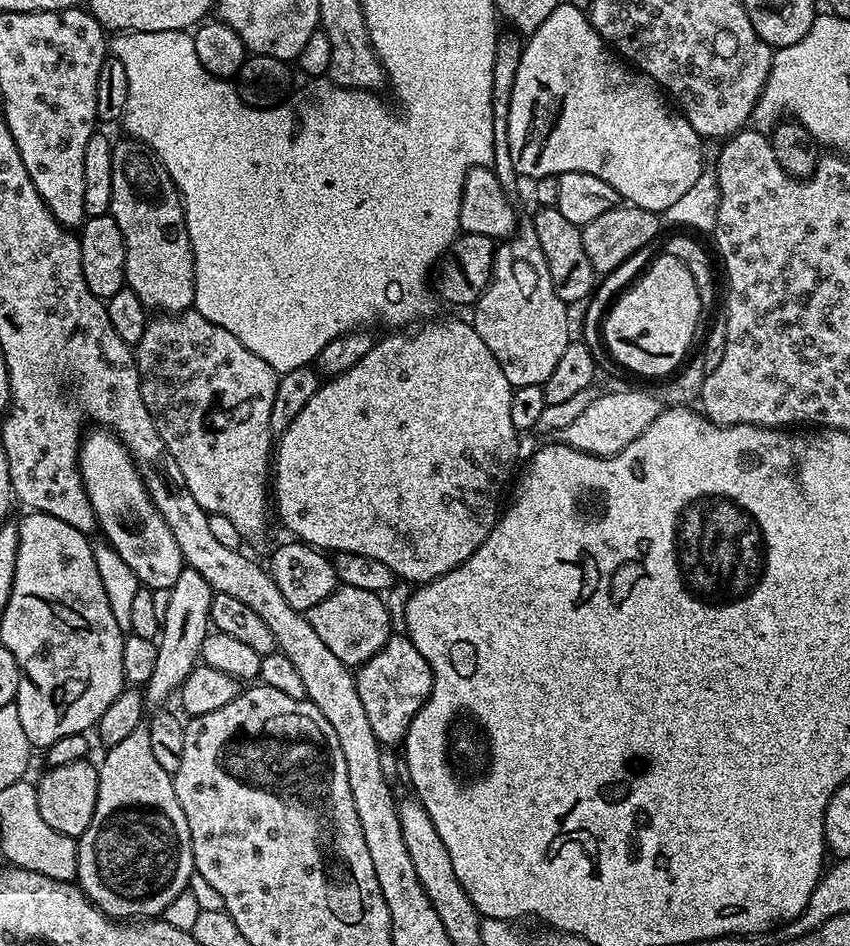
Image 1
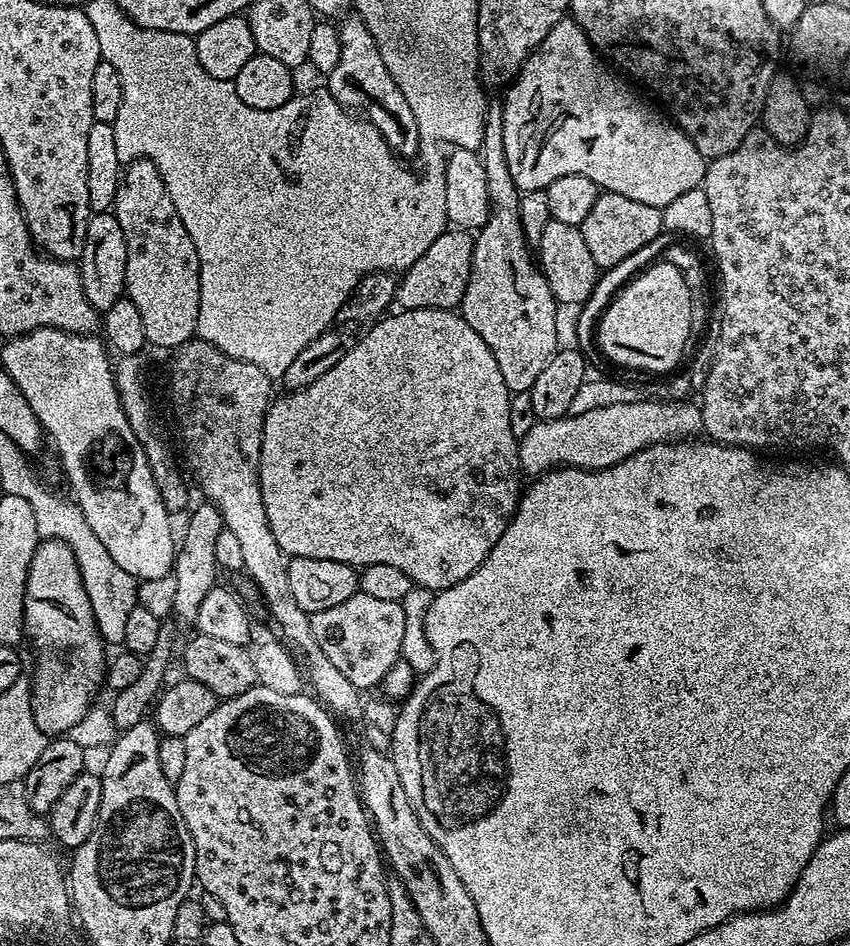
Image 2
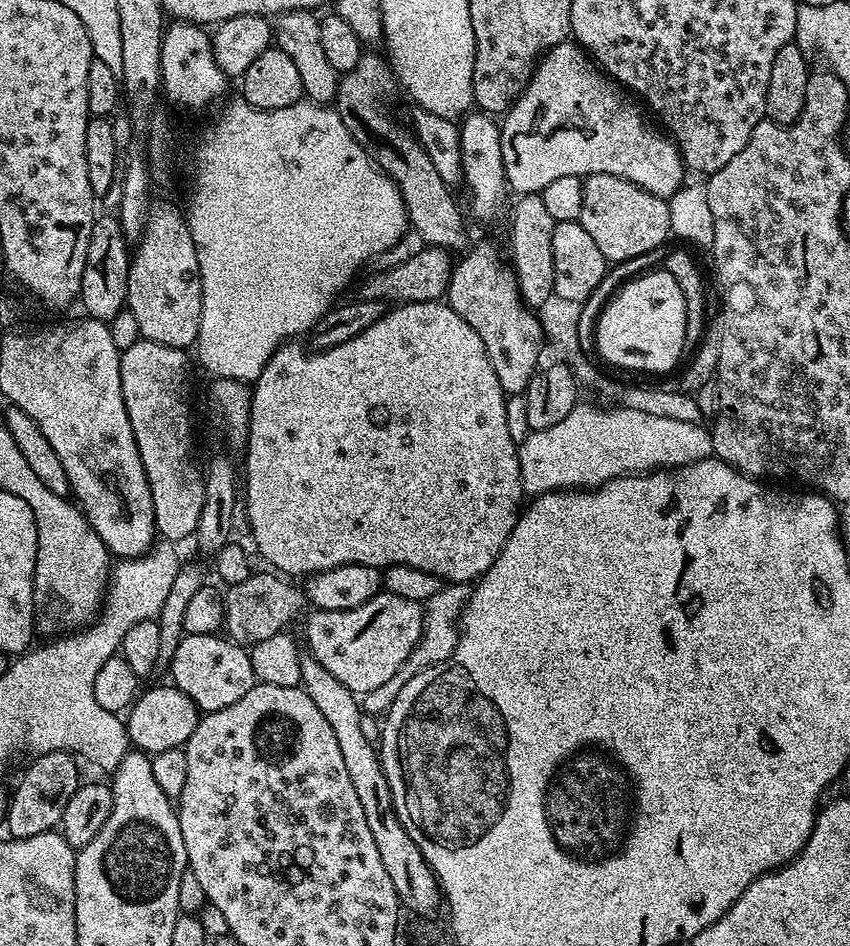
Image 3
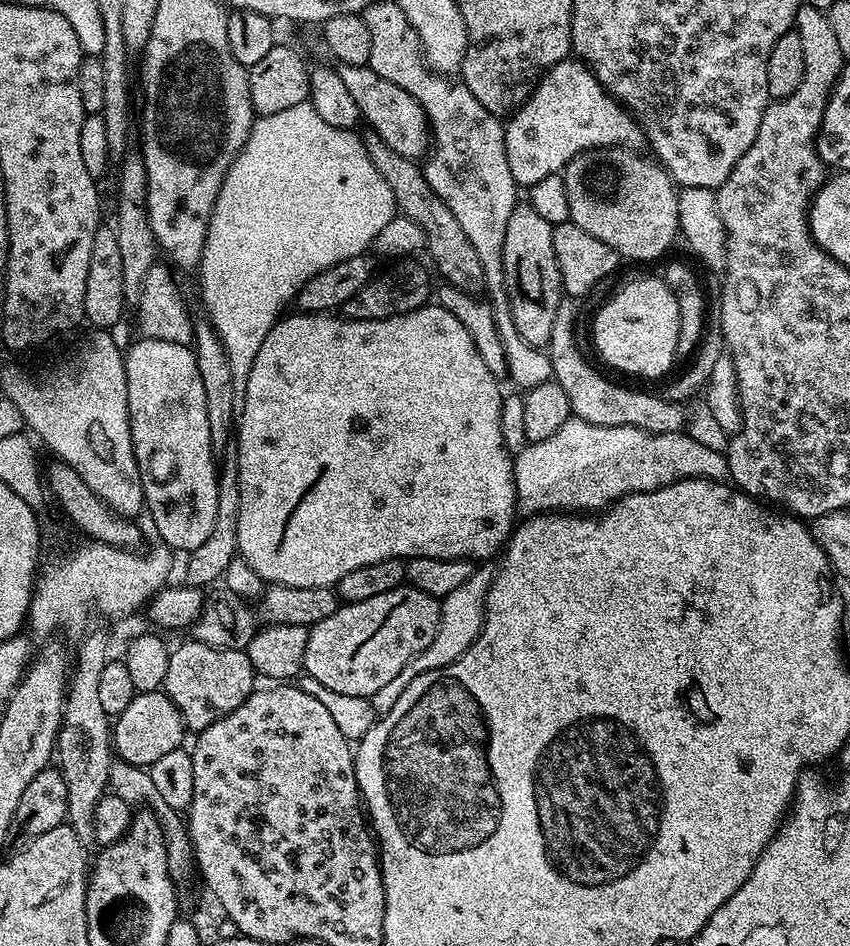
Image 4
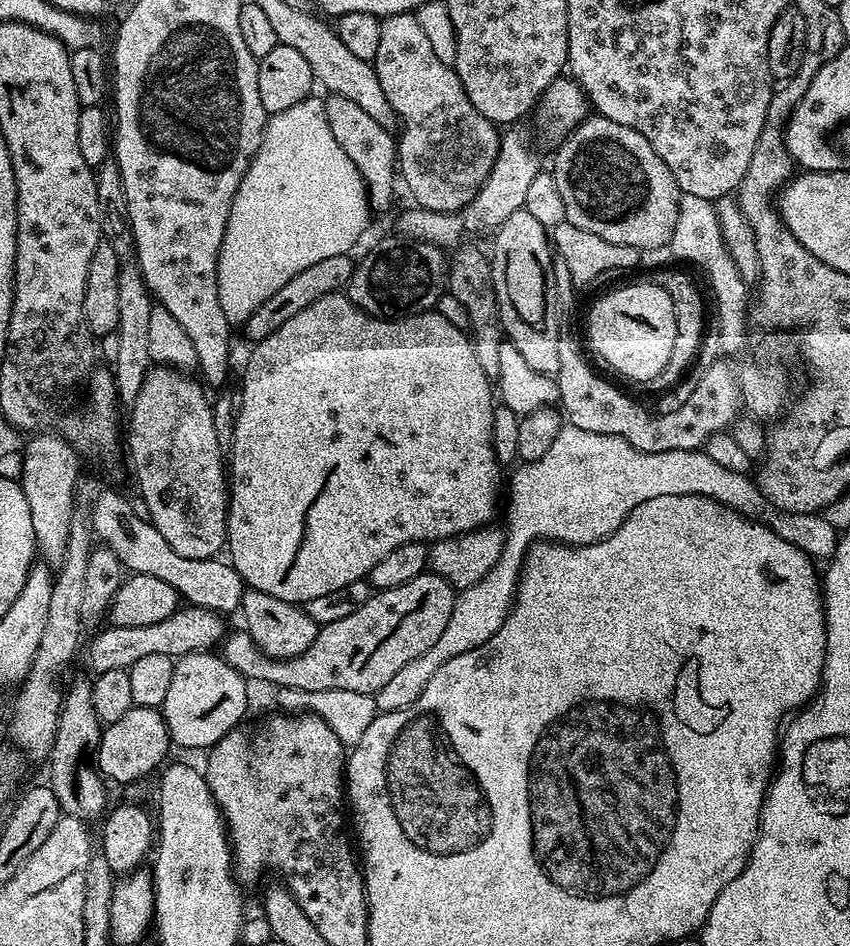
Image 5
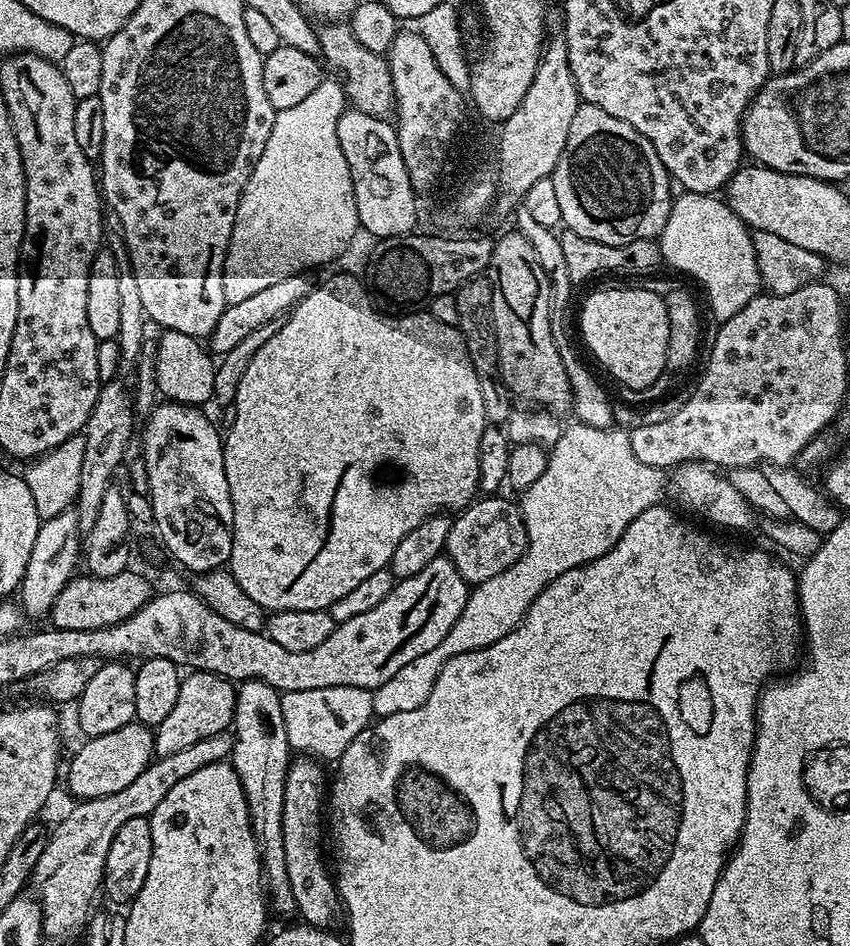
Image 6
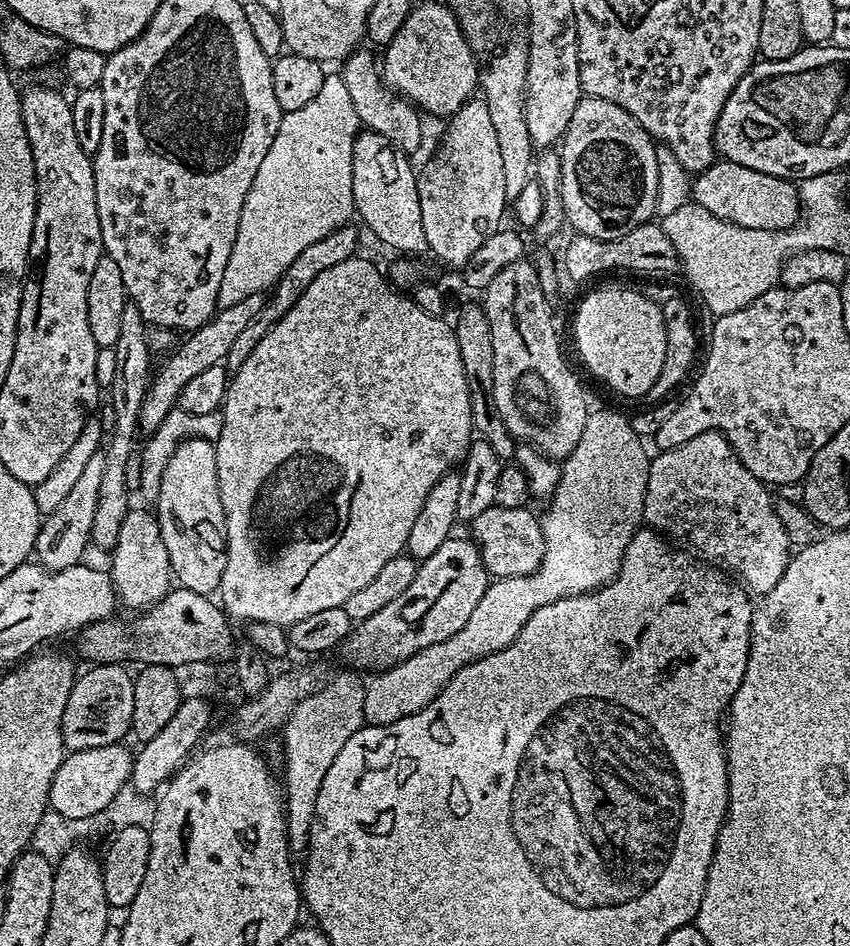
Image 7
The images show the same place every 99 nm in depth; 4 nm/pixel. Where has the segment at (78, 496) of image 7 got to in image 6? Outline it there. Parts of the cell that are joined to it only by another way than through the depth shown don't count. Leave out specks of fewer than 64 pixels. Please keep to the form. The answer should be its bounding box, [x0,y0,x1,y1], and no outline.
[18,511,82,617]

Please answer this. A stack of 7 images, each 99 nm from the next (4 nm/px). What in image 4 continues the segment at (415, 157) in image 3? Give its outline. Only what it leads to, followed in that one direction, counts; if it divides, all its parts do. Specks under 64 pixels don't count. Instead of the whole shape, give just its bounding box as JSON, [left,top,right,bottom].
[362,130,484,293]

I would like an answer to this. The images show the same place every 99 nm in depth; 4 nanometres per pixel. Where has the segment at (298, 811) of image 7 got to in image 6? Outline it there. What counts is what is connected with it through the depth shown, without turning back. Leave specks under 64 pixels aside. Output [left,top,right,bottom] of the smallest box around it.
[280,686,374,762]

